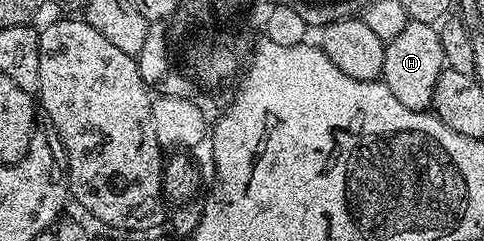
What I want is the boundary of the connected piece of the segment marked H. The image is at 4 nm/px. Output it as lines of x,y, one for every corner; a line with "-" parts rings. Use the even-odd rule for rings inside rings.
410,20
407,26
403,26
400,34
395,34
395,38
391,38
386,43
380,79
387,86
387,90
391,90
391,94
395,94
395,98
399,98
399,102
403,102
403,106
407,106
409,110
424,112
432,109
435,82
439,82
439,74
445,71
446,67
443,42
439,42
438,29
431,24

